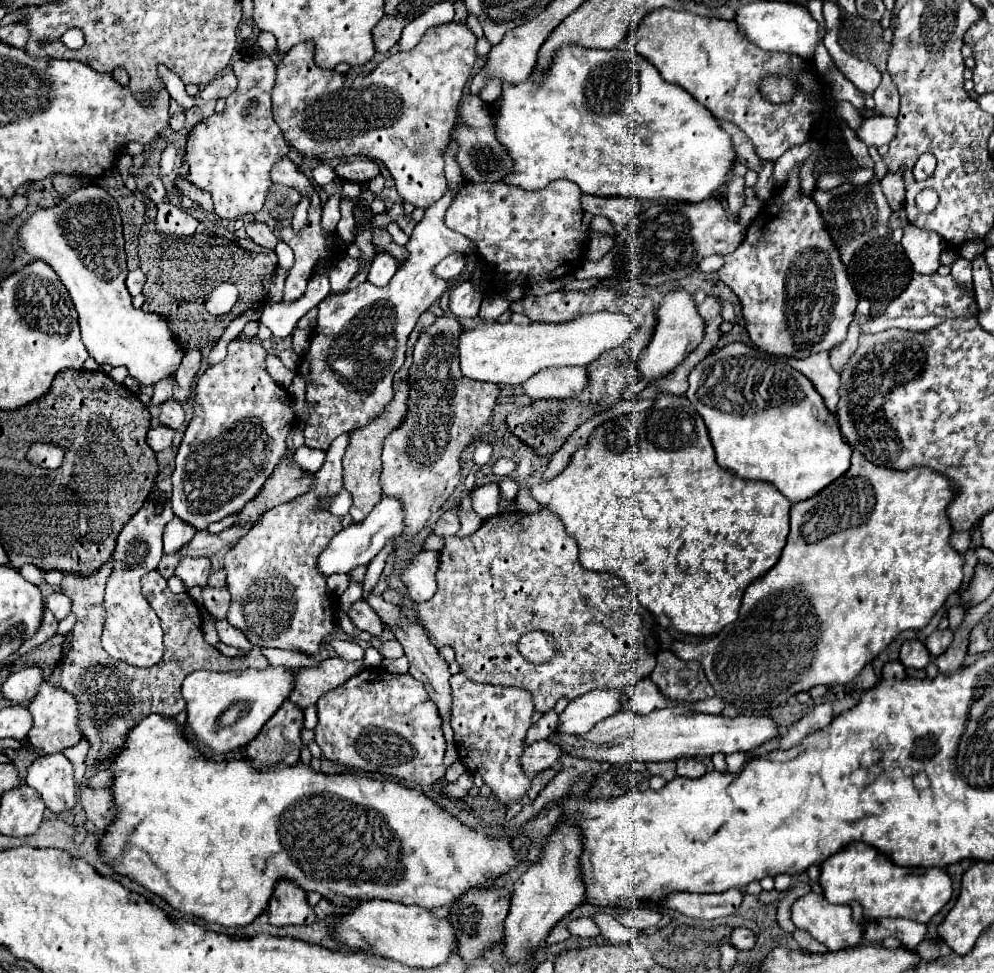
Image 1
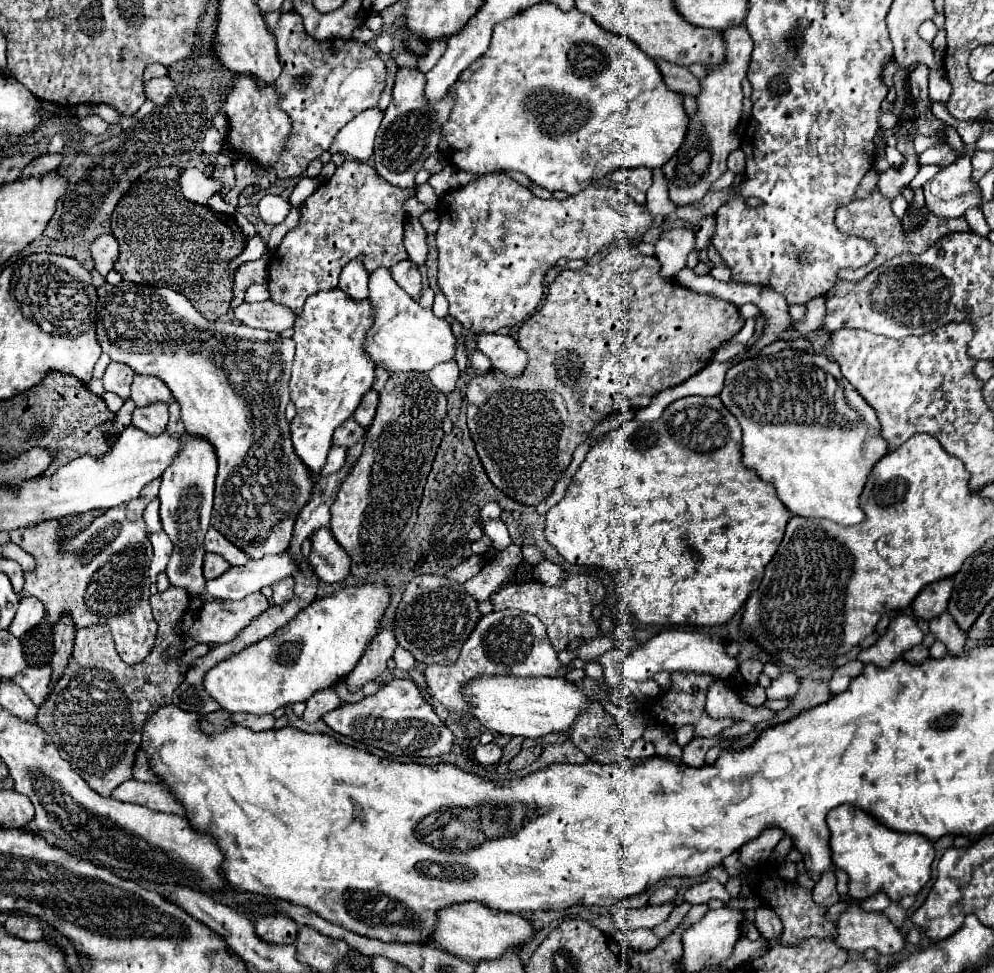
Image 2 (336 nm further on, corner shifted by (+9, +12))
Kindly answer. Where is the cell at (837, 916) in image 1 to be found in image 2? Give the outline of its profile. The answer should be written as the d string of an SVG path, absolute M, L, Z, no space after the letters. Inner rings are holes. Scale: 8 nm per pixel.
M851 905L837 919L835 943L845 951L875 949L879 955L891 955L901 953L907 939L883 913L867 913L859 905Z

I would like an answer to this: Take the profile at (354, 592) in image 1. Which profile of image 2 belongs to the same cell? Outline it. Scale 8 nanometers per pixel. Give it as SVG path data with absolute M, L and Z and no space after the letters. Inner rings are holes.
M331 447L329 457L327 457L327 465L323 467L321 475L329 475L329 473L339 471L345 463L345 453L347 453L347 449L343 449L343 447Z

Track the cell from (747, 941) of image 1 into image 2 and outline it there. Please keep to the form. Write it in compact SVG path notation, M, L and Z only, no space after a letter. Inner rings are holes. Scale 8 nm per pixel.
M765 905L759 907L757 913L755 913L755 927L759 929L759 933L763 935L763 939L767 939L767 941L777 941L779 935L781 935L781 931L783 931L779 915L775 915Z

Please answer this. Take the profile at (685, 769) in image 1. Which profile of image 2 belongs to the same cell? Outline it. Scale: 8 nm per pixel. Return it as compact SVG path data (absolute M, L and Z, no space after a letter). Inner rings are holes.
M713 737L713 739L691 739L691 743L683 749L683 763L689 765L689 767L703 767L703 761L705 761L705 753L719 745L721 739L719 737Z

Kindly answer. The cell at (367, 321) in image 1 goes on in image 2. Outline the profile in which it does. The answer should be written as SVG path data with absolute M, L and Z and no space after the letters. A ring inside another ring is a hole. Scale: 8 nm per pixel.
M329 289L317 295L311 295L305 301L303 311L295 319L293 341L297 343L297 351L295 351L293 373L291 373L291 401L295 403L297 415L291 423L291 441L293 441L293 449L297 457L309 467L311 477L317 477L327 461L333 431L355 413L363 395L371 389L375 381L375 365L369 359L369 355L363 351L365 331L371 327L371 323L373 323L373 317L371 317L369 299L353 301L341 289Z

